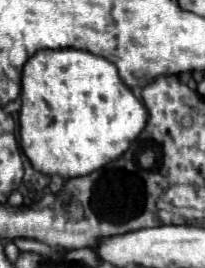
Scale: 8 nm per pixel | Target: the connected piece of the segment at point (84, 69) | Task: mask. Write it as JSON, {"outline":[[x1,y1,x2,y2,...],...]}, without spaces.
{"outline":[[47,49,35,53,23,67,21,99,20,148,29,157,31,165,43,175,61,175,69,179,93,173,95,169,101,169,103,165,115,161,115,157,121,157,129,149,131,141,135,141,135,137,143,131,143,125,147,125,147,107,119,79,117,67,89,51]]}

